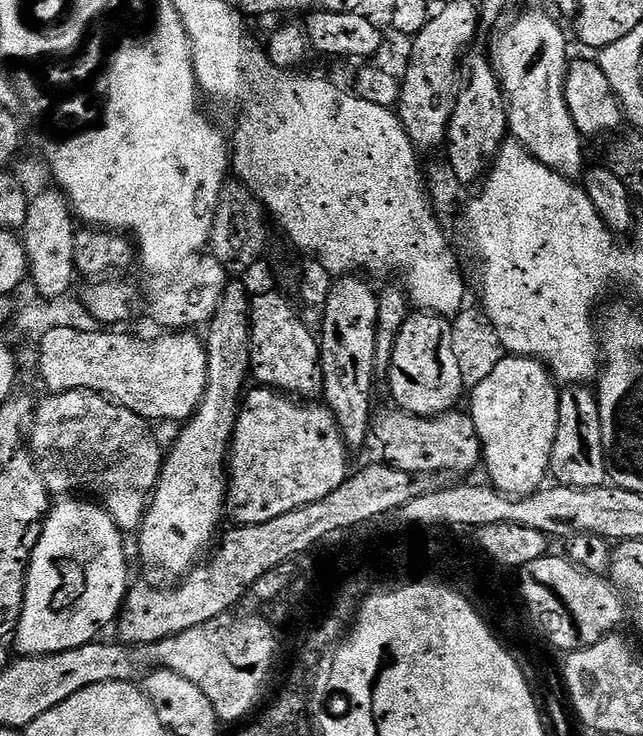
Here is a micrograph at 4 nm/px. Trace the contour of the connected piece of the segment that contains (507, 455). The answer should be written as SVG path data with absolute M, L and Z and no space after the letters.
M511 354L505 355L504 360L498 362L498 366L494 367L482 383L470 392L472 398L470 415L478 430L482 464L485 469L488 467L490 478L488 480L497 492L503 492L505 496L521 498L532 496L545 487L552 467L554 438L558 434L560 394L561 389L557 381L539 360Z

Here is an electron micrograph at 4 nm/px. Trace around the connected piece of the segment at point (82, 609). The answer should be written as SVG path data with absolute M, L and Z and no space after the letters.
M64 498L51 505L28 562L28 578L24 581L24 605L14 633L20 656L49 656L86 646L99 637L96 635L107 624L109 627L115 621L130 587L124 540L125 533L99 503L84 498Z

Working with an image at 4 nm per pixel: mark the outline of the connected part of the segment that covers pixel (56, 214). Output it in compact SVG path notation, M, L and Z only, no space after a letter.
M48 188L32 198L27 205L27 216L20 229L20 237L27 254L29 281L34 284L37 295L61 299L71 291L72 280L76 278L73 264L76 226L73 213L63 193L54 188Z

